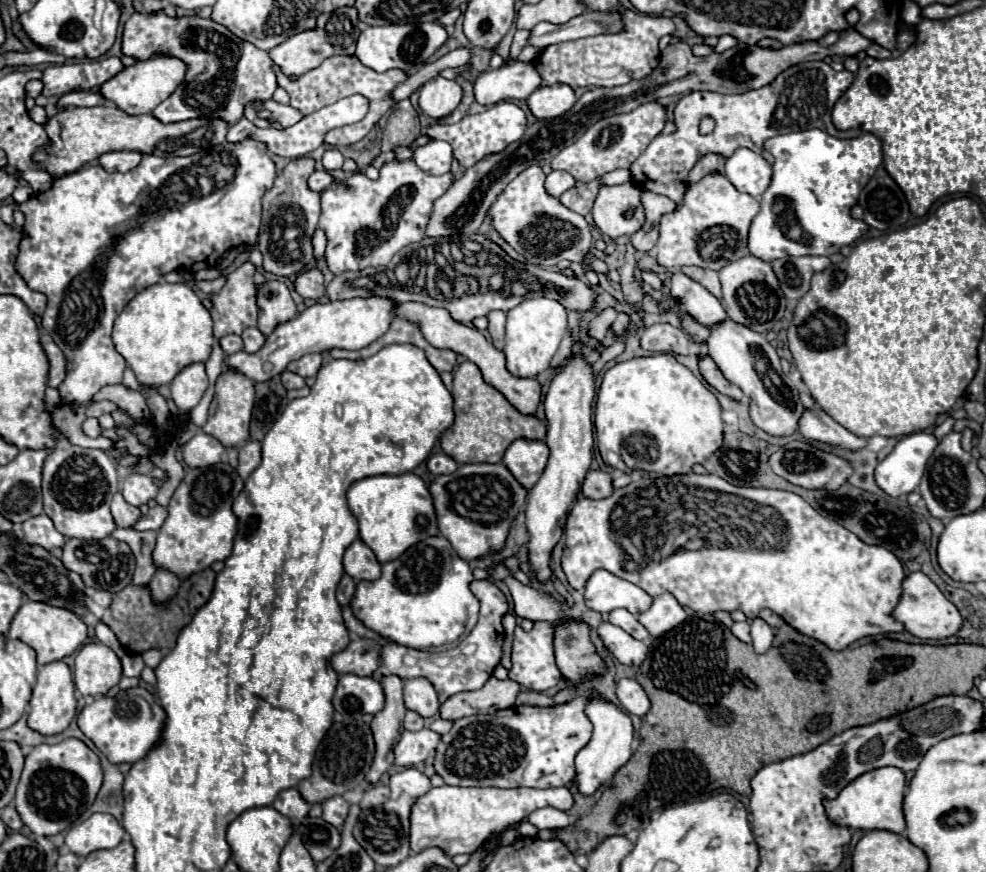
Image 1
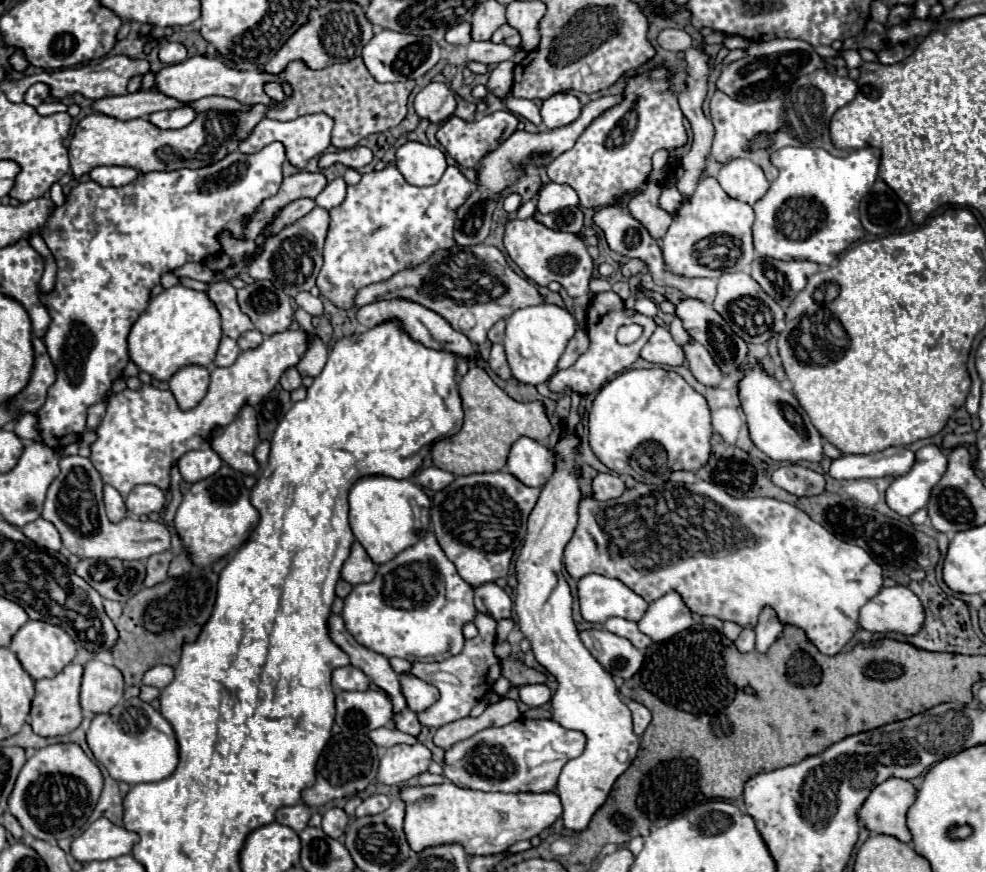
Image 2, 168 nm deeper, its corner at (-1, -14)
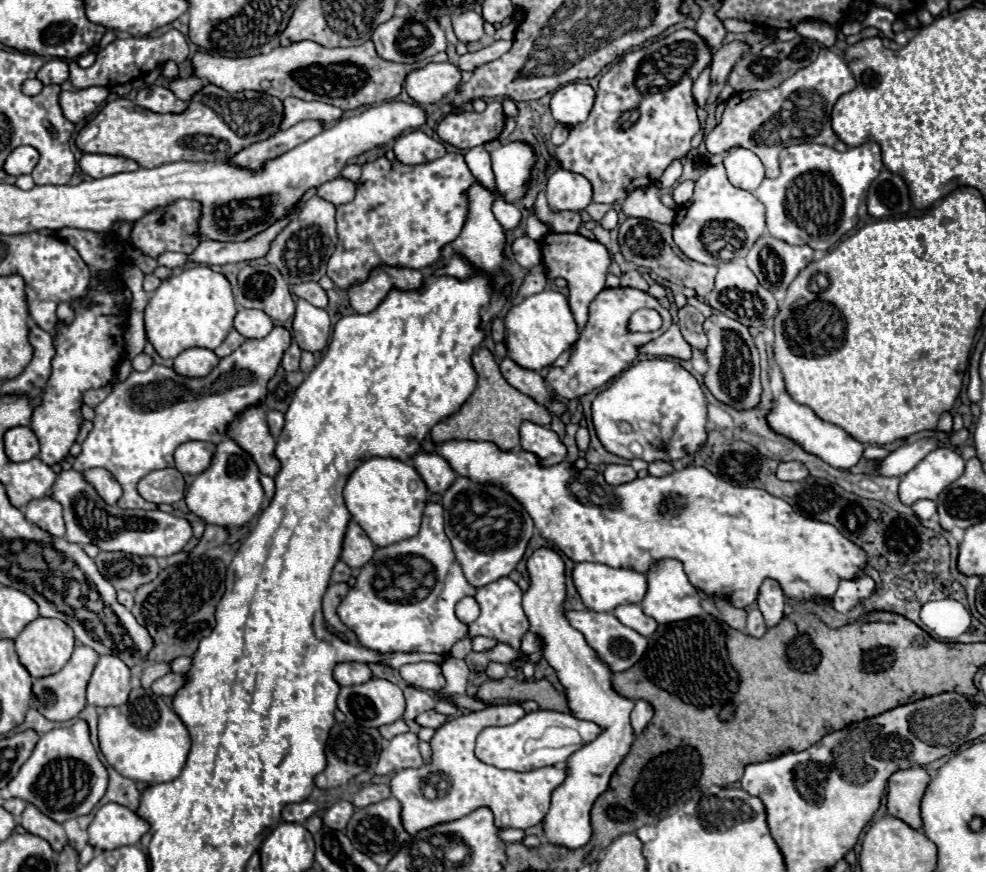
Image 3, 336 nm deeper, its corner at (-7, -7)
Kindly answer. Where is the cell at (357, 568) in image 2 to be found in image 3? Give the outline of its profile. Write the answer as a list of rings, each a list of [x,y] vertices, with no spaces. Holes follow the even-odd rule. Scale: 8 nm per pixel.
[[[350,521],[344,537],[342,561],[352,569],[362,569],[374,557],[374,553],[376,553],[376,547],[370,541],[370,537],[360,529],[360,525]]]

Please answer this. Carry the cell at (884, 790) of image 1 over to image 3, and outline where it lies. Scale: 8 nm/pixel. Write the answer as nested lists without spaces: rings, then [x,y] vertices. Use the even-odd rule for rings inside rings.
[[[910,767],[896,771],[888,779],[886,787],[886,809],[892,817],[898,817],[912,829],[922,829],[920,799],[926,791],[930,777],[922,767]]]

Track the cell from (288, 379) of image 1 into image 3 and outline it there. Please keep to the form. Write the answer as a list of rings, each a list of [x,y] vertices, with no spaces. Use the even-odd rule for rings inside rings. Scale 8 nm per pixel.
[[[292,343],[288,349],[286,349],[286,353],[284,353],[284,359],[282,359],[282,367],[286,369],[286,371],[298,371],[300,369],[300,349],[298,349],[298,345],[296,343]]]

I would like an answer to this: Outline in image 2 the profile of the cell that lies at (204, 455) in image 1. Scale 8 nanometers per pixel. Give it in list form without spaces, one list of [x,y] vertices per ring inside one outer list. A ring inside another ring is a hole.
[[[212,448],[190,450],[178,460],[178,472],[190,484],[216,474],[220,466],[222,466],[222,460]]]

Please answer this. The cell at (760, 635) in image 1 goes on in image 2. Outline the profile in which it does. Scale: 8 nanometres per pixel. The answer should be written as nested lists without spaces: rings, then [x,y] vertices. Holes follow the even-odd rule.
[[[766,606],[758,616],[758,624],[754,626],[754,630],[756,630],[756,650],[766,652],[772,646],[772,642],[780,636],[782,628],[784,628],[784,624],[778,620],[776,612],[770,606]]]

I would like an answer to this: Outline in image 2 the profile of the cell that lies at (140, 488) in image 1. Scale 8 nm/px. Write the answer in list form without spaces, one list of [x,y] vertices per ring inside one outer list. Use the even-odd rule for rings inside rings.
[[[140,484],[126,498],[126,508],[136,516],[162,512],[164,506],[166,506],[166,492],[154,484]]]

